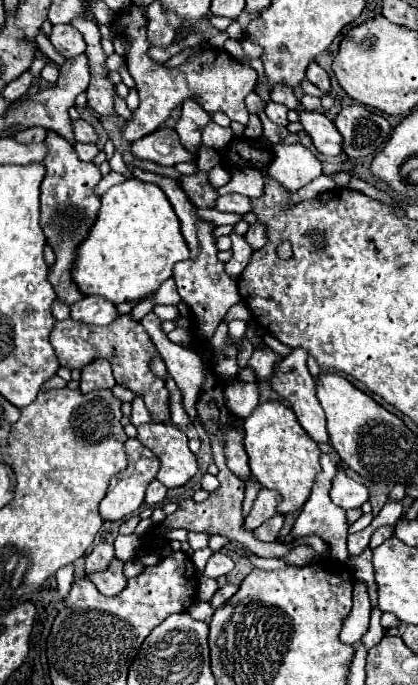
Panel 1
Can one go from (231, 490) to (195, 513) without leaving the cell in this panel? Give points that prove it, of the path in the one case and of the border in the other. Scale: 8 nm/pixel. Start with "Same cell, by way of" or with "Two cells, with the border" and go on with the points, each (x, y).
Same cell, by way of (199, 509)

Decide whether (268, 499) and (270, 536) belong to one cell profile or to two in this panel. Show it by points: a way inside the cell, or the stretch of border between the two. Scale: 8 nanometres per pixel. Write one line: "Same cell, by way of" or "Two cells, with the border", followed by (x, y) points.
Two cells, with the border (253, 531), (255, 528), (260, 528), (261, 524), (264, 524), (278, 513)

